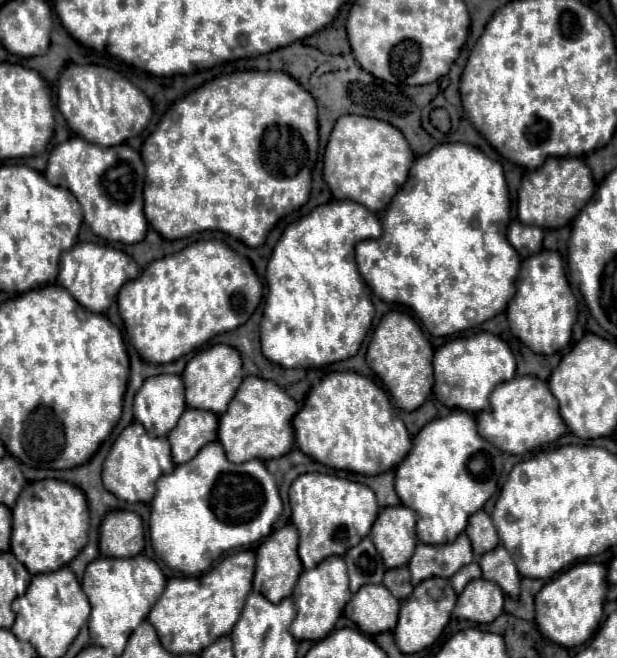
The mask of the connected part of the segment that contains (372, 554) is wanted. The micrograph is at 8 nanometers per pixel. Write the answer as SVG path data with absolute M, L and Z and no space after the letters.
M364 537L356 547L348 549L344 555L344 561L348 565L348 577L350 577L350 591L356 593L362 585L368 583L382 583L384 577L384 563L380 553L376 551L370 537Z

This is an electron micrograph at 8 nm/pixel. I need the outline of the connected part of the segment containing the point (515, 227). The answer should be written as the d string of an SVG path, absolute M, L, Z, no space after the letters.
M512 221L508 227L508 241L520 253L520 257L534 255L542 249L544 231L536 225L524 225L520 221Z

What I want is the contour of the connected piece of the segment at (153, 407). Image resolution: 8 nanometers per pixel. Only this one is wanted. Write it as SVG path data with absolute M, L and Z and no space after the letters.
M180 375L148 377L134 397L134 419L144 425L148 435L156 437L166 437L184 409L184 383Z

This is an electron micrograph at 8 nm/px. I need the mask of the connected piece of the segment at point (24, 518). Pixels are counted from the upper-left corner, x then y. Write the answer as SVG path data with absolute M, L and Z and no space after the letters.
M60 479L32 481L20 493L12 507L12 539L10 549L28 567L32 575L56 571L68 565L88 541L88 503L86 495L72 483Z

